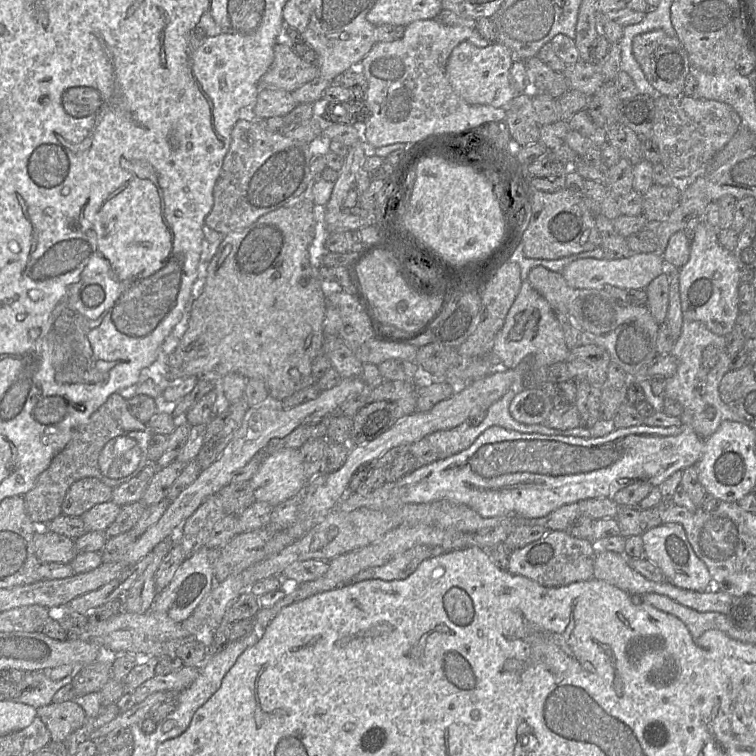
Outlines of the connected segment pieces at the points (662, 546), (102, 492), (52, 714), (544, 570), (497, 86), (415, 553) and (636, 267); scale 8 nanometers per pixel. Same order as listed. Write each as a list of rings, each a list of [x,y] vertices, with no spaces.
[[[661,524],[648,530],[641,537],[644,544],[645,558],[661,569],[668,582],[677,587],[698,592],[704,592],[713,587],[713,580],[707,566],[694,552],[681,524]]]
[[[81,478],[67,490],[61,512],[63,515],[81,517],[93,506],[111,501],[112,490],[113,488],[97,478]]]
[[[74,701],[50,703],[37,708],[37,716],[45,723],[52,742],[65,742],[87,721],[83,708]]]
[[[548,531],[539,540],[510,552],[508,572],[529,578],[545,587],[590,580],[594,578],[594,560],[598,549],[590,539],[576,538],[566,531]]]
[[[464,41],[452,50],[446,64],[446,75],[453,90],[467,103],[506,108],[516,96],[510,79],[512,64],[510,49],[498,42],[480,48]]]
[[[416,546],[396,556],[382,566],[365,569],[355,575],[349,583],[369,579],[385,581],[403,580],[411,575],[419,564],[433,556],[434,549],[427,546]]]
[[[657,252],[631,253],[628,257],[620,259],[581,258],[568,264],[562,270],[567,284],[577,289],[603,290],[611,285],[624,290],[644,289],[661,273],[667,271],[663,256]]]

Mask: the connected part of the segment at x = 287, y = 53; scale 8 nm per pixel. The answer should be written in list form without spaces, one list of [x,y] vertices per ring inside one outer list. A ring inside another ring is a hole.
[[[275,44],[274,60],[260,80],[260,88],[277,88],[292,92],[319,76],[316,64],[300,58],[290,45]]]

